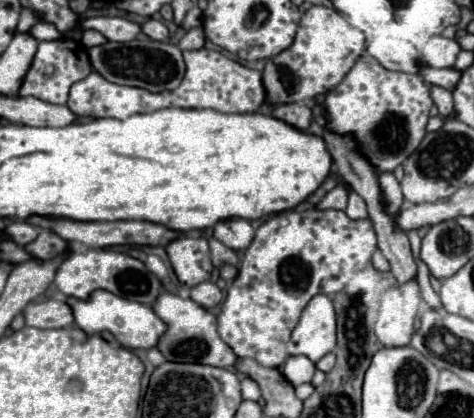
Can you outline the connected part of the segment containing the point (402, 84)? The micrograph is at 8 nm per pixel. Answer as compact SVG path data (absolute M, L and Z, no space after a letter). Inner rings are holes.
M364 54L346 78L326 94L324 106L330 130L354 134L364 156L370 158L378 172L394 172L422 142L432 98L428 84L418 74L394 74Z

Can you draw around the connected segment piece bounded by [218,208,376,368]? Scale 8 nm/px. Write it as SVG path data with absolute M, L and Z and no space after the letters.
M304 210L304 212L280 212L268 218L258 230L252 244L240 262L240 272L226 292L218 314L218 332L222 340L240 358L254 358L262 366L278 368L284 364L288 352L286 344L294 326L298 324L300 312L308 300L316 294L336 294L340 292L348 278L362 270L376 250L376 234L370 220L350 220L340 210Z

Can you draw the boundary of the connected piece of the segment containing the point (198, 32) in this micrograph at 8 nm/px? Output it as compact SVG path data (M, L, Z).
M192 28L188 30L182 40L178 42L178 48L184 52L184 50L196 50L196 48L202 48L204 46L204 32L202 28Z

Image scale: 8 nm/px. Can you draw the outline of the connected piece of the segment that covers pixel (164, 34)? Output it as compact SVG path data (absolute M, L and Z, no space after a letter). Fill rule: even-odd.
M150 18L148 22L142 24L142 32L152 40L162 40L162 42L168 40L168 28L162 22L154 20L154 18Z

